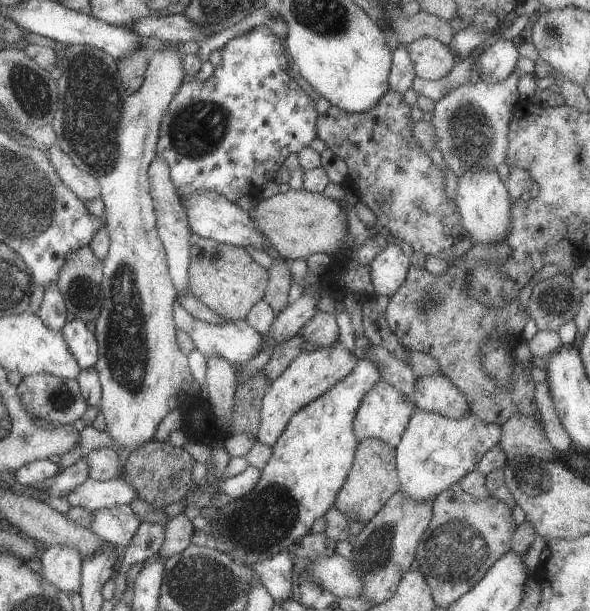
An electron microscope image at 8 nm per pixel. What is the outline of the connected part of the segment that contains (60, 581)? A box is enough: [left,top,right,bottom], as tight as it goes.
[38,545,82,595]

